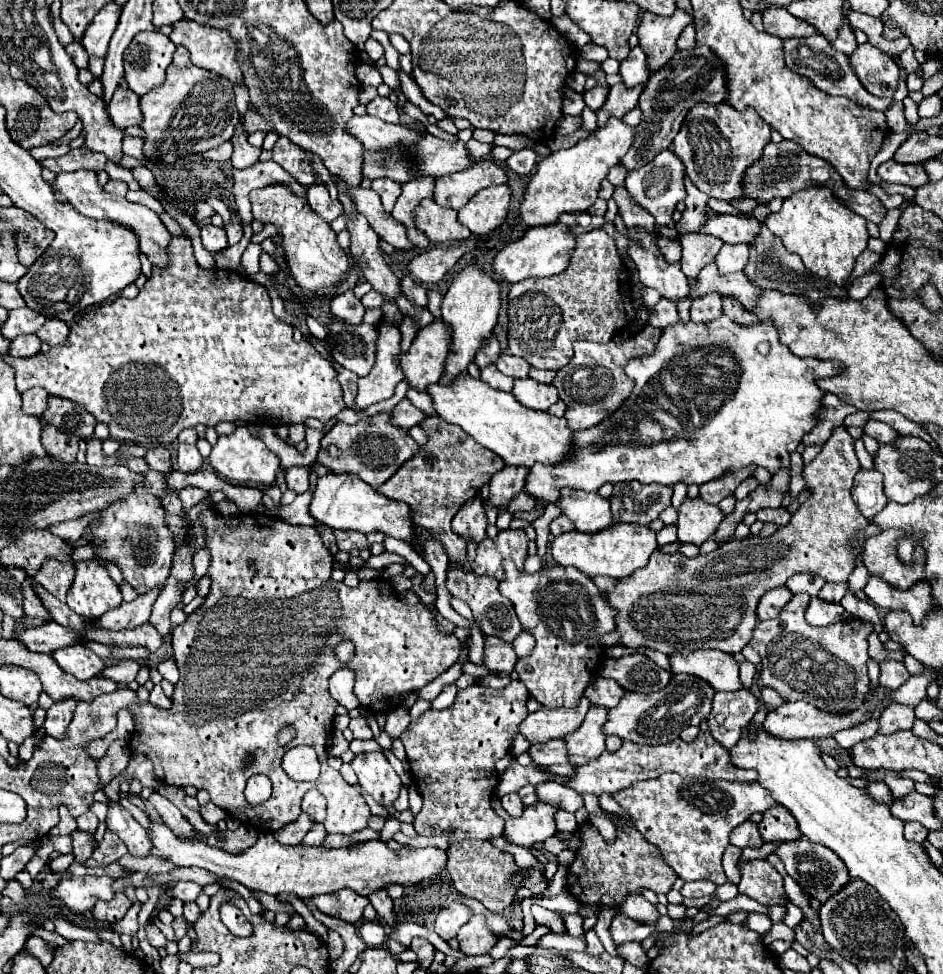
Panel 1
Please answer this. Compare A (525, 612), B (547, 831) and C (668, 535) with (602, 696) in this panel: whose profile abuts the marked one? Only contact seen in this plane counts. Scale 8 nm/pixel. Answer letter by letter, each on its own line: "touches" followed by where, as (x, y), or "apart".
A: touches (587, 683)
B: apart
C: apart

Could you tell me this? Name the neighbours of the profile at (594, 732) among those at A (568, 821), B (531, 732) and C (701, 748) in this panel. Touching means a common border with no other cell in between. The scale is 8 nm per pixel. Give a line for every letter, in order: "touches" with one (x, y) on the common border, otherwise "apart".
A: apart
B: touches (579, 725)
C: touches (591, 760)

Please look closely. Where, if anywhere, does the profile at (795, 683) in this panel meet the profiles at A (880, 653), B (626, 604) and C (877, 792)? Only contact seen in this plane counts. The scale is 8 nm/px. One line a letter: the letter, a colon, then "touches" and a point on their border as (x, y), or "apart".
A: touches (868, 644)
B: touches (752, 632)
C: apart

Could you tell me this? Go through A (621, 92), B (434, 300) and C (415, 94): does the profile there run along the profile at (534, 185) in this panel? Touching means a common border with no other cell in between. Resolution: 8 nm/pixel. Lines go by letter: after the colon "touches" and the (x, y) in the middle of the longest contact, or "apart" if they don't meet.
A: touches (609, 118)
B: apart
C: apart

